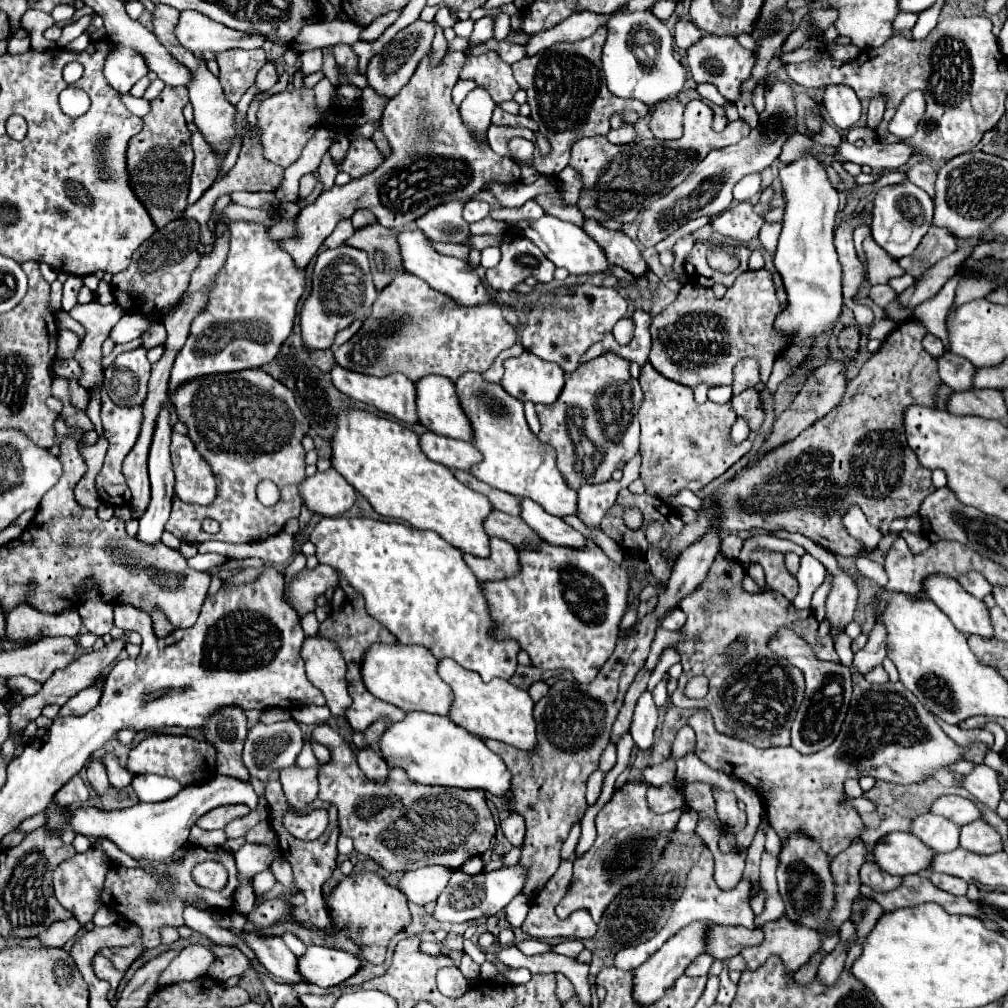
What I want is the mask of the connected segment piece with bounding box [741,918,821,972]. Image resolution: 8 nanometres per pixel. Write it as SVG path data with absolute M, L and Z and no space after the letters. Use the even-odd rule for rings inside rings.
M785 918L767 922L763 932L765 940L759 946L741 952L747 960L747 970L757 970L771 954L775 954L783 960L789 972L797 972L803 964L809 962L813 954L819 952L821 946L821 938L815 930L795 926L795 922Z

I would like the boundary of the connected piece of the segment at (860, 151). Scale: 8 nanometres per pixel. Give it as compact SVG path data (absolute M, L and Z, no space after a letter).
M847 140L841 142L841 146L835 150L835 156L855 162L855 164L869 164L875 172L879 170L897 170L903 164L909 162L911 156L915 156L915 150L909 144L897 142L897 144L879 144L875 142L873 146L855 146L849 144Z

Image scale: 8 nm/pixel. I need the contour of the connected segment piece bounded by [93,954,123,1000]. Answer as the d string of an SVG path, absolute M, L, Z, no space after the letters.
M97 954L95 956L95 962L93 962L93 970L95 970L95 974L97 974L97 978L101 978L101 980L107 980L109 984L111 984L111 990L109 990L109 1000L113 1000L113 996L115 996L115 990L117 990L117 986L119 986L119 982L121 982L121 978L123 978L123 972L119 972L105 956L101 956L101 954Z

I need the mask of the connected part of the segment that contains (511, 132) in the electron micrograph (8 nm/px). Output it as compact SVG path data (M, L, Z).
M489 126L489 132L487 132L487 140L489 140L489 146L499 154L499 156L507 156L512 159L512 153L509 152L509 146L507 146L507 140L509 138L529 138L533 143L536 143L536 137L531 130L527 128L503 128L503 126Z

